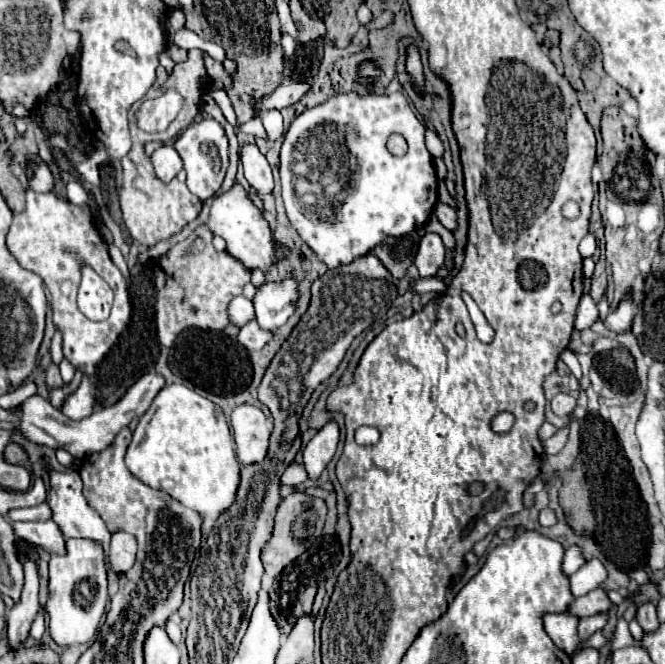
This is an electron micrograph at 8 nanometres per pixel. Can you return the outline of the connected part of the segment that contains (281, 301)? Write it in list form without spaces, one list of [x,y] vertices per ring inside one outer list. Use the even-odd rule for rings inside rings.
[[[289,273],[285,279],[265,281],[263,285],[259,285],[253,297],[259,325],[269,331],[285,325],[297,309],[299,295],[299,279],[293,273]]]

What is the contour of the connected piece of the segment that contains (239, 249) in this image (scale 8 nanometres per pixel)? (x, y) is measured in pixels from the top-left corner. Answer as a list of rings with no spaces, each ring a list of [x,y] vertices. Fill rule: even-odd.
[[[235,183],[227,193],[219,195],[213,201],[207,227],[211,229],[213,235],[219,235],[227,241],[227,253],[233,255],[235,259],[239,259],[247,269],[259,267],[265,273],[269,269],[271,261],[275,261],[283,253],[283,247],[273,239],[273,233],[271,233],[267,221],[263,219],[261,211],[251,203],[247,191],[239,183]]]

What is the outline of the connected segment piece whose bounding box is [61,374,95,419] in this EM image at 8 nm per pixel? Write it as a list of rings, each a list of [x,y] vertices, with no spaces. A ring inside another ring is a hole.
[[[83,374],[81,379],[81,385],[77,387],[77,391],[73,391],[67,401],[63,403],[63,413],[71,419],[81,419],[85,415],[89,415],[93,411],[93,385],[91,385],[91,379]]]

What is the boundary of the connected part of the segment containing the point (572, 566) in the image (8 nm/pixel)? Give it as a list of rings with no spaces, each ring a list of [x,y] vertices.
[[[569,547],[569,555],[565,555],[565,559],[563,559],[563,575],[571,577],[583,563],[585,561],[581,557],[581,551],[577,547]]]

